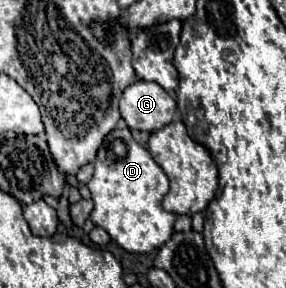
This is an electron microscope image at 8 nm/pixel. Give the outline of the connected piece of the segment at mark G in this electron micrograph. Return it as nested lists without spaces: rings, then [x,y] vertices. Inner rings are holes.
[[[138,80],[124,90],[120,114],[132,130],[154,132],[176,118],[176,100],[162,86]]]

